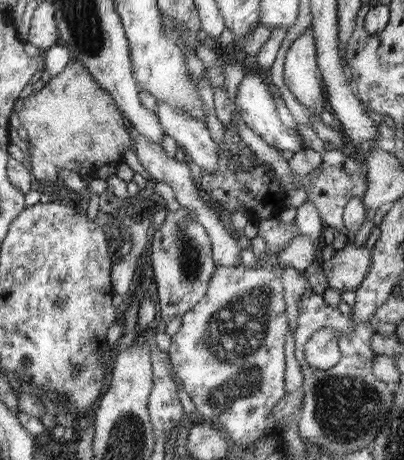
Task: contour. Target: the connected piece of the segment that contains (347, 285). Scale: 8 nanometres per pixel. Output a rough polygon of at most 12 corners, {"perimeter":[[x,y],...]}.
{"perimeter":[[346,245],[320,263],[329,288],[357,291],[371,250]]}

